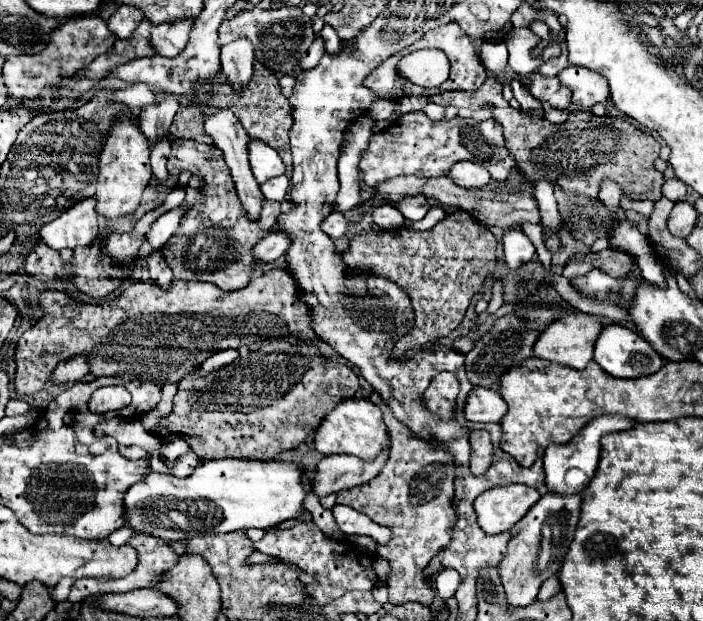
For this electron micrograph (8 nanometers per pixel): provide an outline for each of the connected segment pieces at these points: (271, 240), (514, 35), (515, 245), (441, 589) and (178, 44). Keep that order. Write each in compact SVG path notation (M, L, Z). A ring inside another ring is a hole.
M271 232L269 236L265 236L253 250L253 256L255 260L259 262L273 262L281 256L285 256L287 252L287 246L289 246L289 236L285 232Z
M527 26L513 28L505 38L505 44L509 50L509 66L515 72L525 74L525 56L529 56L529 50L535 48L535 34Z
M510 228L503 236L503 256L509 268L521 268L536 254L535 246L531 240L518 228Z
M445 568L435 576L435 588L443 600L447 600L449 596L455 594L459 582L461 582L461 576L457 572L453 572L451 568Z
M177 20L171 24L157 24L151 30L151 46L157 50L157 54L173 58L177 56L189 40L189 32L193 28L195 20Z

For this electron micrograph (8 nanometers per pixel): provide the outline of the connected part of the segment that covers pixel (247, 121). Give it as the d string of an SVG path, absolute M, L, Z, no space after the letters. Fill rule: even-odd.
M257 62L255 64L255 74L253 74L249 86L243 88L241 92L233 92L231 86L227 86L225 78L209 80L209 94L213 94L213 100L211 100L213 106L231 108L235 112L235 116L239 118L239 122L243 124L243 128L247 130L251 140L259 138L259 140L267 142L271 148L275 148L279 152L281 160L287 166L291 166L291 152L289 152L289 130L291 130L291 124L293 124L291 102L281 94L277 78L269 70L263 70Z

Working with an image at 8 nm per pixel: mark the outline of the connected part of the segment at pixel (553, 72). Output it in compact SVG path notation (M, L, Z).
M563 48L557 58L551 58L551 60L547 60L547 62L543 62L537 70L539 70L539 74L543 74L543 76L557 76L557 74L559 74L563 68L567 68L567 66L569 66L569 62L567 62L567 50Z

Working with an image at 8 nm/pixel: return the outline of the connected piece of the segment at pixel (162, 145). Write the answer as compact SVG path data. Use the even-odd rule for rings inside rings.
M167 138L151 146L151 168L153 168L153 178L157 184L165 184L169 180L169 172L167 172L169 148L171 148L171 142Z

